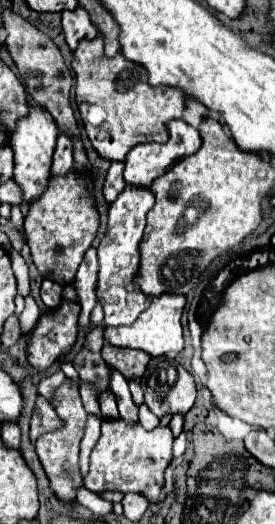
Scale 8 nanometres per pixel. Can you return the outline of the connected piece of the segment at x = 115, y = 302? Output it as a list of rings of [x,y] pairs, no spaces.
[[[125,187],[125,191],[117,197],[117,201],[109,207],[107,217],[107,233],[97,247],[99,255],[99,303],[105,309],[105,325],[131,325],[147,307],[147,295],[139,291],[133,283],[133,277],[139,269],[139,243],[145,229],[147,211],[153,207],[155,197],[145,187]]]

